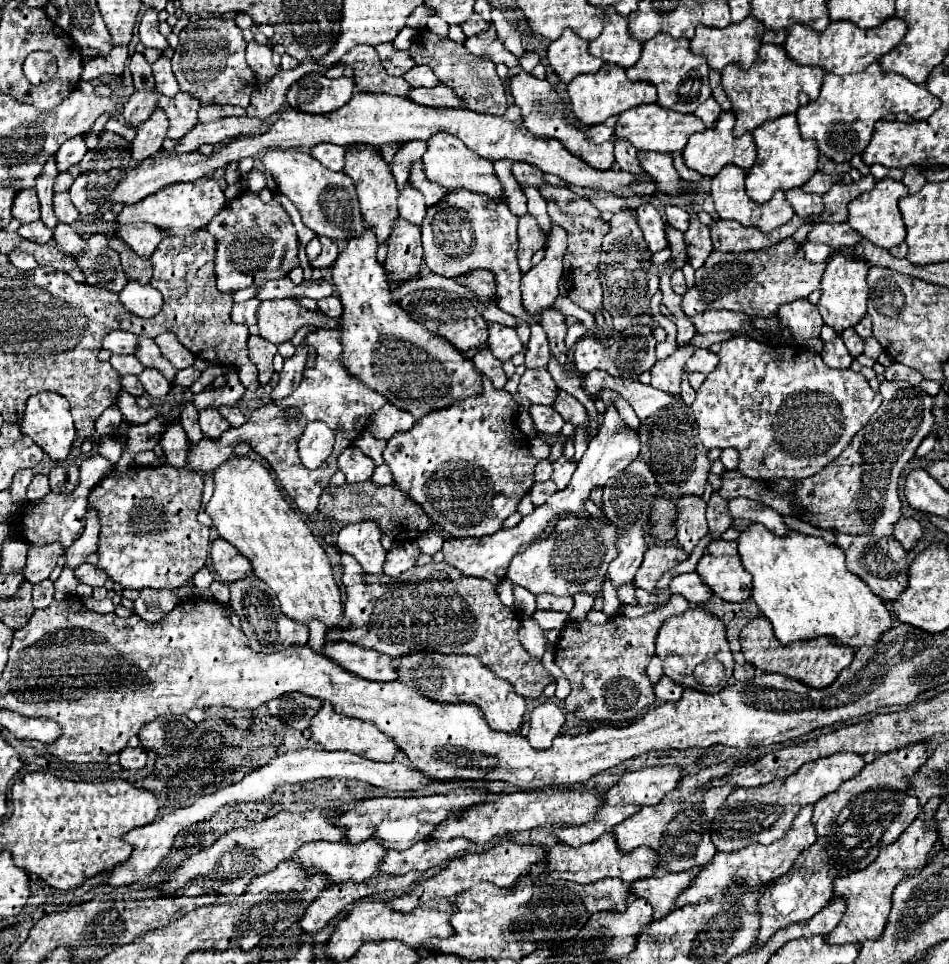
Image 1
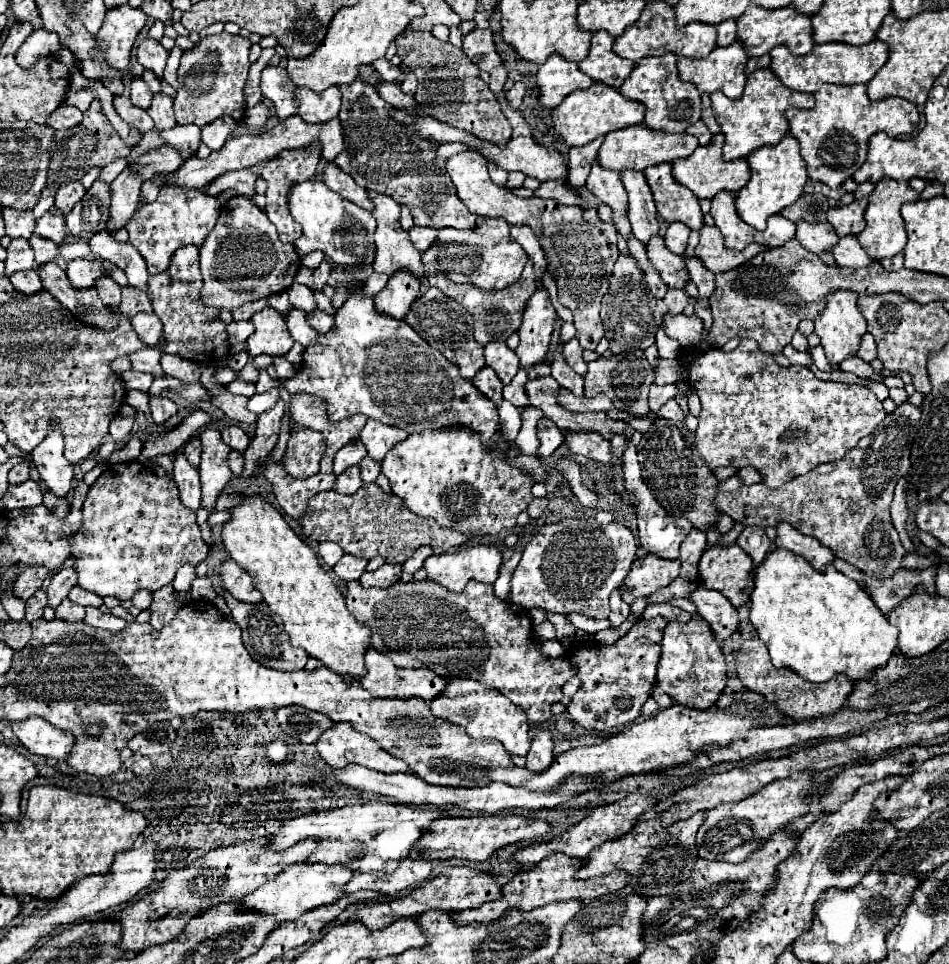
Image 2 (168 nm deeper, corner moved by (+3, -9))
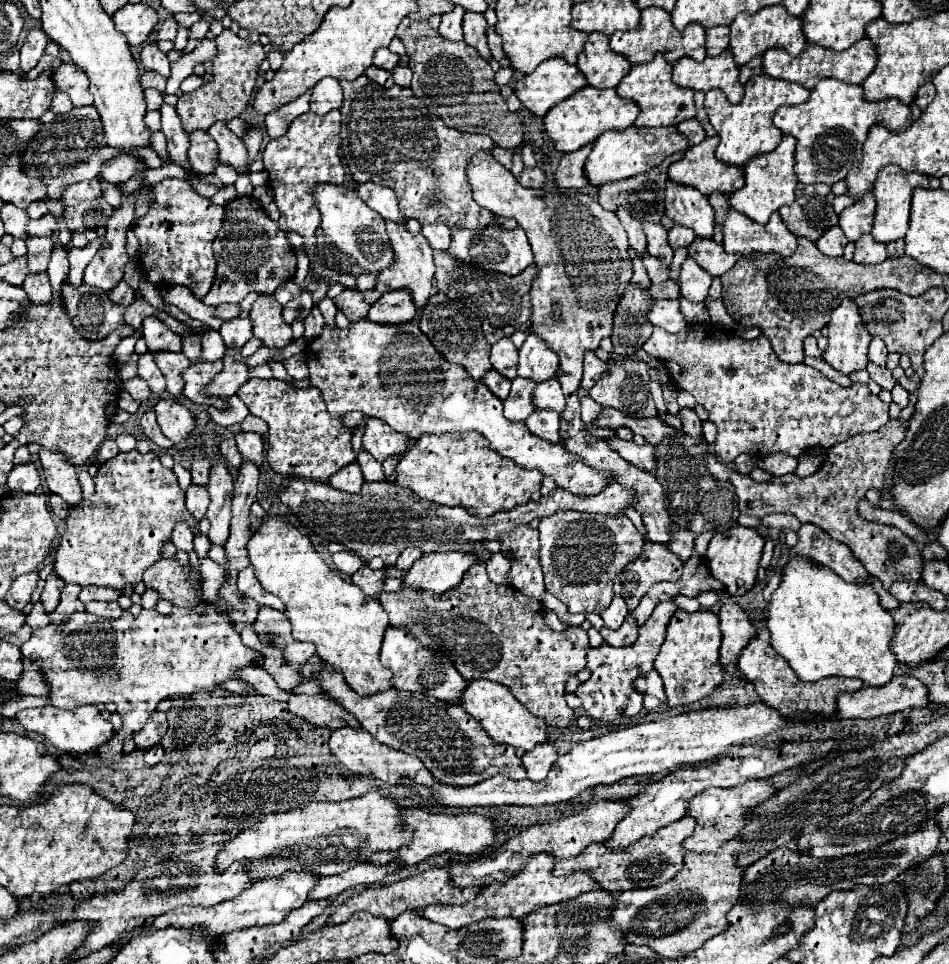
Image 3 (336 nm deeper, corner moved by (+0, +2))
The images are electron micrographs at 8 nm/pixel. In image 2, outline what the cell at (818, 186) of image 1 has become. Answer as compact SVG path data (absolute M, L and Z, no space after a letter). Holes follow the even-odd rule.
M805 193L791 207L785 207L781 211L781 215L791 219L793 223L797 223L799 219L805 219L809 223L821 223L821 221L825 221L827 209L829 209L829 205L827 205L827 197L825 195Z

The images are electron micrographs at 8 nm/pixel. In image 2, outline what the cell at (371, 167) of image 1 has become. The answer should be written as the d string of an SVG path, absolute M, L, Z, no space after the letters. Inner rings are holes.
M369 195L369 201L373 203L371 215L377 221L377 231L375 231L375 261L373 261L373 269L377 273L385 273L385 275L393 275L399 269L407 269L417 277L423 277L423 263L421 263L421 253L411 245L409 241L409 233L399 225L399 203L395 203L391 197L387 195Z

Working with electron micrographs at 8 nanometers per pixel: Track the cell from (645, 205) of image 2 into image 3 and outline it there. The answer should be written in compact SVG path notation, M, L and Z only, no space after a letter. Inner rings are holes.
M642 224L644 232L648 236L648 254L662 260L666 266L672 264L672 248L666 240L666 230L662 224Z

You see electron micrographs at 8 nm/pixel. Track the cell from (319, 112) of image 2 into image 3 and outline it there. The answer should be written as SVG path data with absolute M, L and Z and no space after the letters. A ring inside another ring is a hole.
M324 78L312 88L310 112L328 114L330 110L338 110L340 106L342 106L342 88L340 88L338 80Z

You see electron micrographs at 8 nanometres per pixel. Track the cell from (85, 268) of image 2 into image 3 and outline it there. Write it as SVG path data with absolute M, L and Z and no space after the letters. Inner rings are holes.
M124 196L122 208L114 210L106 226L104 244L100 252L92 258L92 262L86 266L84 272L84 284L102 288L108 292L114 288L122 276L124 276L124 266L128 262L126 254L126 232L132 226L134 220L134 206L132 198Z

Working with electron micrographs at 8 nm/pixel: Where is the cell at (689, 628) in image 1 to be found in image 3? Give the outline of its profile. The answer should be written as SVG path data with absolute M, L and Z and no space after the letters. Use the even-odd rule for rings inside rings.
M678 610L670 624L666 640L656 656L654 668L660 672L664 680L666 704L670 708L688 706L706 698L714 688L718 688L724 680L724 672L718 664L718 648L720 648L720 620L712 610L698 610L698 612L684 612Z

